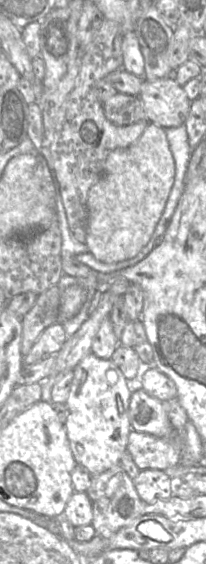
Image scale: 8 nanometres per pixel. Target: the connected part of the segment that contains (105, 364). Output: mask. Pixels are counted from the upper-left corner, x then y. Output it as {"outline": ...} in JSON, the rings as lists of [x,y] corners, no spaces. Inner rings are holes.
{"outline":[[[91,352],[74,368],[66,401],[69,415],[64,425],[75,461],[84,466],[92,477],[120,464],[127,450],[128,436],[132,431],[129,408],[133,390],[133,383],[125,378],[111,359],[98,358]]]}

